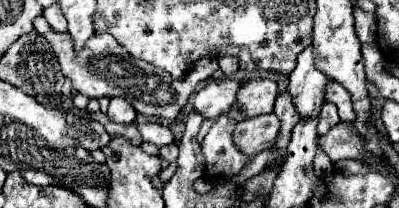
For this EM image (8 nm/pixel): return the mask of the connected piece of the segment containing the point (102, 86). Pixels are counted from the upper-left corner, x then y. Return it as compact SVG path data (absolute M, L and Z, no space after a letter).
M44 16L36 18L34 28L38 34L42 34L50 42L50 46L52 46L52 50L60 62L62 74L72 80L74 90L78 90L80 94L92 96L92 98L102 98L102 96L126 98L134 106L134 110L142 116L176 120L180 116L182 108L186 106L188 98L200 86L200 82L208 80L218 70L216 58L204 57L202 60L194 62L182 78L174 80L164 70L158 70L158 68L150 66L148 62L130 56L126 52L126 48L120 46L110 34L94 34L94 38L90 38L90 42L80 52L74 52L74 46L70 42L70 34L52 30L46 24Z

